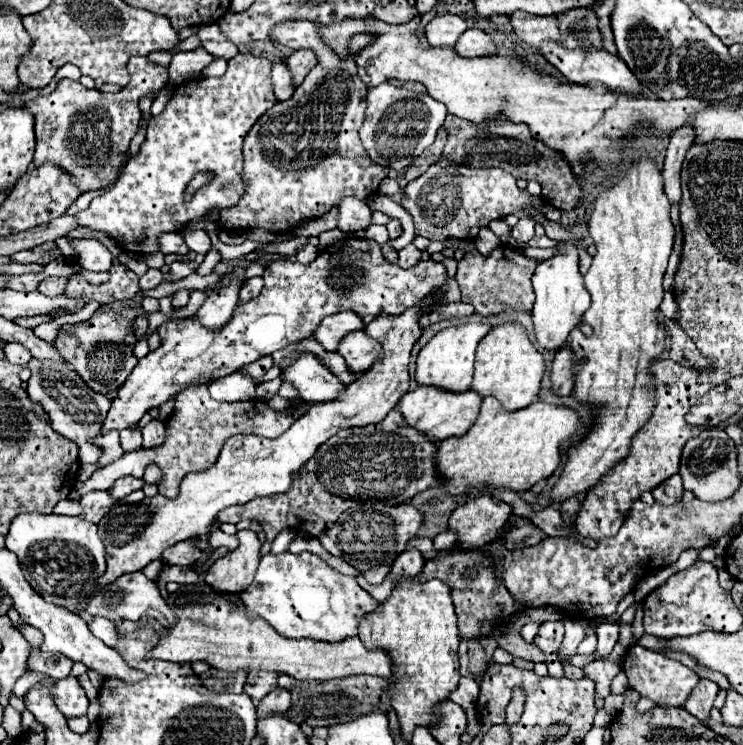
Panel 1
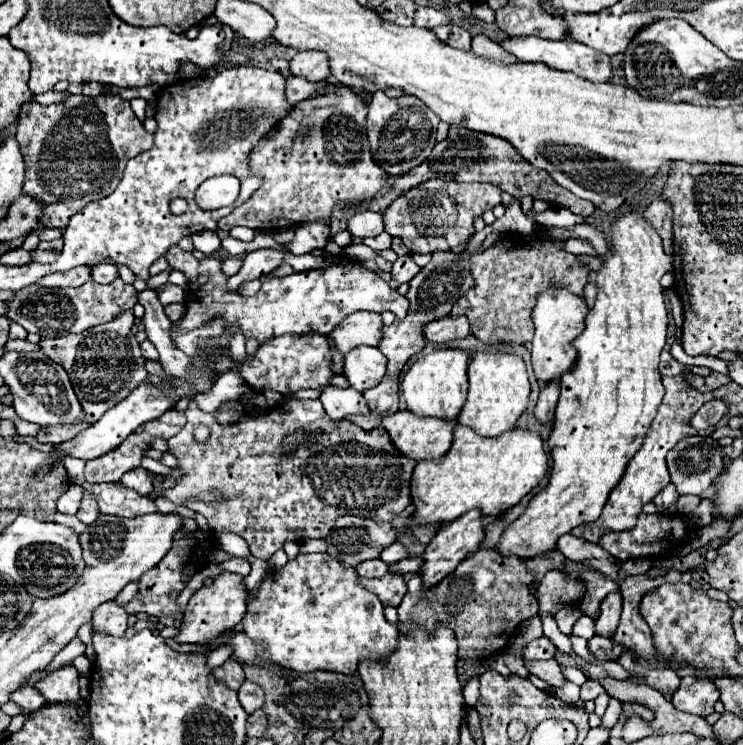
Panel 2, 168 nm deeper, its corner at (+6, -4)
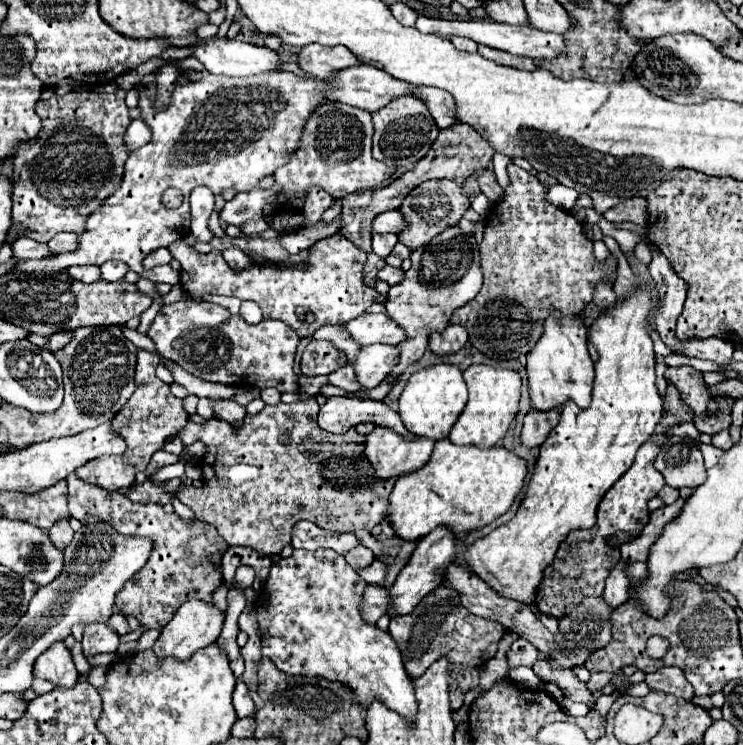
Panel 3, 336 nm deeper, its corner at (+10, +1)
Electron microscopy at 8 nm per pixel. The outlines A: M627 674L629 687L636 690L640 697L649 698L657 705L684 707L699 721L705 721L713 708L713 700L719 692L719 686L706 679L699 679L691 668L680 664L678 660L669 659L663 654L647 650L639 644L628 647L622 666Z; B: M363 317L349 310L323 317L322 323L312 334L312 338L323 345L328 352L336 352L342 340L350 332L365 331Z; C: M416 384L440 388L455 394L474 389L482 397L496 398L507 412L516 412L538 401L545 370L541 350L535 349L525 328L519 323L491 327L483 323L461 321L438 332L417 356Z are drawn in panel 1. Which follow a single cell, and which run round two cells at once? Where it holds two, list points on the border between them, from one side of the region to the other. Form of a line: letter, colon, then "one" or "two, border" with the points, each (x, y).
A: two, border (700, 679), (686, 696), (684, 706)
B: one
C: two, border (492, 329), (476, 345), (471, 381), (472, 388)

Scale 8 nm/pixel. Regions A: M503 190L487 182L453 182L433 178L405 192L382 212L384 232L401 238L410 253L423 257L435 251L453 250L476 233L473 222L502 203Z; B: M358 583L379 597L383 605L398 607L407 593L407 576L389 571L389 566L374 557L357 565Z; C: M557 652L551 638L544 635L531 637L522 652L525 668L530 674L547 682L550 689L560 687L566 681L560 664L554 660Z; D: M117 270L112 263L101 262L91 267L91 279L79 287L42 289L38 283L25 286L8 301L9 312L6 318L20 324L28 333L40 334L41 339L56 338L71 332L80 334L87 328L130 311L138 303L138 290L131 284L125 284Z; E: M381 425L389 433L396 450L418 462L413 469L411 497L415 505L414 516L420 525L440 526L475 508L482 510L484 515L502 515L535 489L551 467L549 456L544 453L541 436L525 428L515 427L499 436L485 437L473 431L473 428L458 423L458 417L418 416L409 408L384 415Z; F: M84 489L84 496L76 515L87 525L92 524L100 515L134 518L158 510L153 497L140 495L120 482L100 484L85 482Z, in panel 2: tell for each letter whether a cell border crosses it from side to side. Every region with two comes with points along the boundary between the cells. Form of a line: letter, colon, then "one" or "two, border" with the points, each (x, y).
A: one
B: two, border (388, 571), (379, 577), (373, 578), (358, 575)
C: two, border (525, 659), (539, 659), (553, 659)
D: two, border (118, 277), (109, 283), (99, 283), (91, 279)
E: two, border (458, 423), (454, 426), (450, 447), (444, 453), (438, 457), (425, 458), (418, 462)
F: two, border (85, 490), (94, 498), (100, 514)

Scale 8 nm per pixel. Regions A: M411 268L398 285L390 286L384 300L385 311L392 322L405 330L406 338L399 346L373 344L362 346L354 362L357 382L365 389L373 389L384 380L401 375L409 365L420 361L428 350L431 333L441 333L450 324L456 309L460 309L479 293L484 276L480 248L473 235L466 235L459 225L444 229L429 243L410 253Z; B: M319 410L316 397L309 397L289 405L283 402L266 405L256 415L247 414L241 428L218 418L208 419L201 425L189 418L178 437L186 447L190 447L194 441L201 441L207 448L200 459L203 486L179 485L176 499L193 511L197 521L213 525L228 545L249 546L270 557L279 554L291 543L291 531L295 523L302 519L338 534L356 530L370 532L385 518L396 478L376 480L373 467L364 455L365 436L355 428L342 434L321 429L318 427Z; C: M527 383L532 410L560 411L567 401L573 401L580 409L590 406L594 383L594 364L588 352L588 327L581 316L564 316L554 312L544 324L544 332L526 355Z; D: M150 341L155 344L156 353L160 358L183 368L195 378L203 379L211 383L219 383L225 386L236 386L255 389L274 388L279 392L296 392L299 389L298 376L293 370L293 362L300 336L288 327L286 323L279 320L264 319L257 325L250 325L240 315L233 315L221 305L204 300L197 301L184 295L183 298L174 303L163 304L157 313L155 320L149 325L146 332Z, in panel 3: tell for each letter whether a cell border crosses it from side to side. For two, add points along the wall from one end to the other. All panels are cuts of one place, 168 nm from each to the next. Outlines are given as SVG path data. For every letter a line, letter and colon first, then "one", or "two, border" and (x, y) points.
A: two, border (399, 346), (399, 357), (396, 364), (385, 377), (386, 379)
B: one
C: one
D: one

